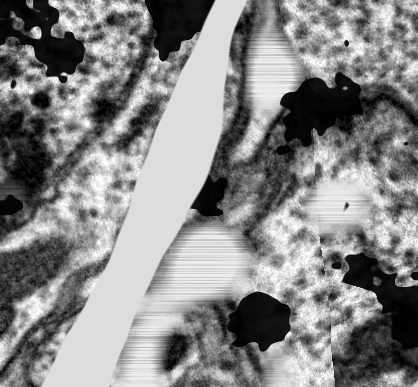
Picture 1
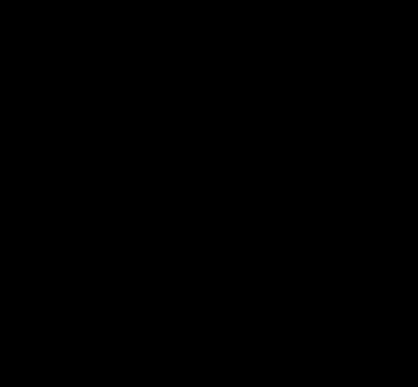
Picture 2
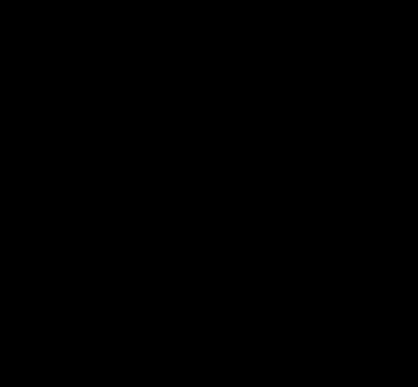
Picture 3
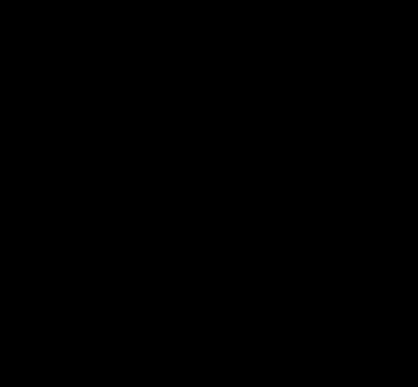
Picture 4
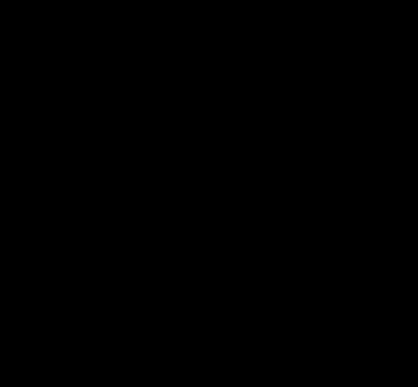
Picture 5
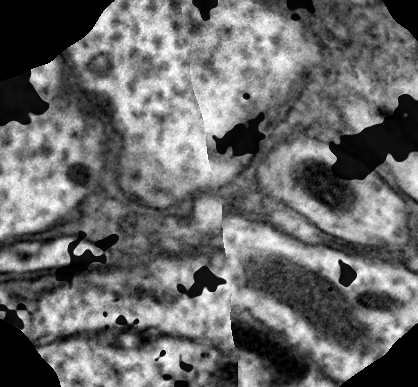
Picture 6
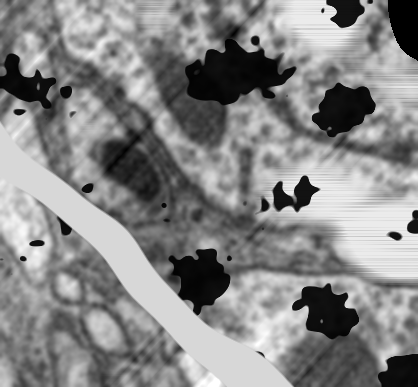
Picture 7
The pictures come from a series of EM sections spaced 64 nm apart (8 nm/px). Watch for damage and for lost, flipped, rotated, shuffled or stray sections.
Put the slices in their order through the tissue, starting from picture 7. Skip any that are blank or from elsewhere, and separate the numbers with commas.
7, 6, 1

